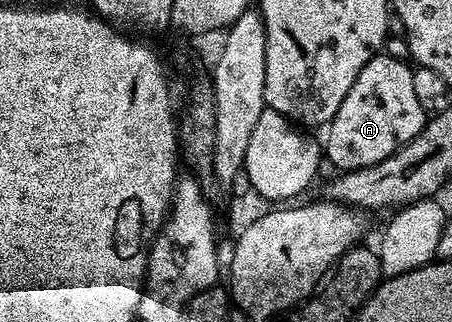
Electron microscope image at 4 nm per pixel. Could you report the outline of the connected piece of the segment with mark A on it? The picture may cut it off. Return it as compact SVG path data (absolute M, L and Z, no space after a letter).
M380 54L374 56L357 74L357 82L349 86L349 94L341 102L337 114L326 125L327 144L325 140L325 160L335 167L335 170L352 172L358 168L368 168L380 164L389 158L401 146L405 146L423 129L425 113L413 90L413 68L406 60L398 60L391 56Z

